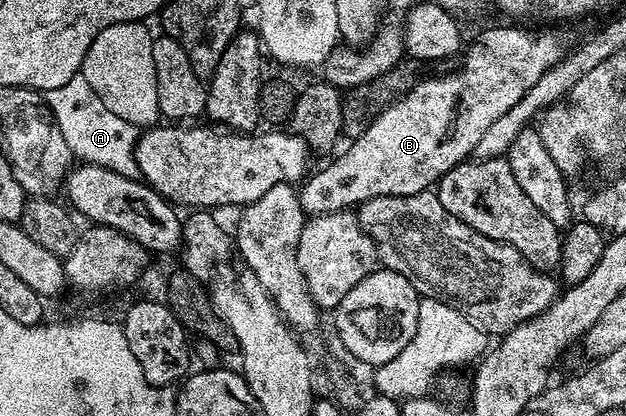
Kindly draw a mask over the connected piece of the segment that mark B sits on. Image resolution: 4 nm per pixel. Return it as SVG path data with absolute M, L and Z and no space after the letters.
M492 26L482 31L466 54L467 50L461 70L444 74L441 78L425 78L403 98L386 107L366 132L355 135L349 141L352 143L344 151L341 149L329 166L322 167L316 175L313 173L298 190L305 215L333 214L345 208L359 207L361 202L378 196L410 196L435 187L450 168L473 157L475 145L494 120L514 108L514 104L538 83L544 72L566 58L562 35L552 30L545 34L530 34L516 26Z

